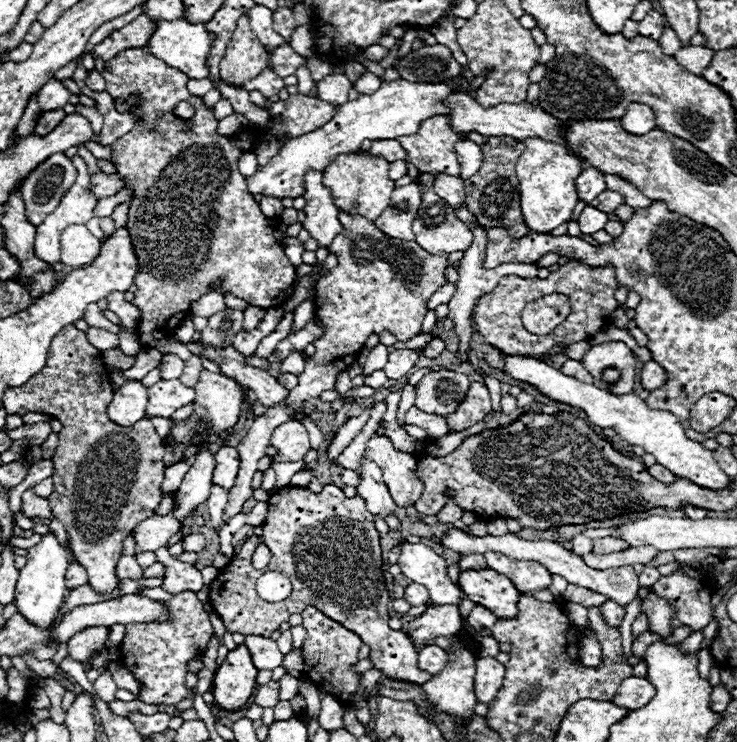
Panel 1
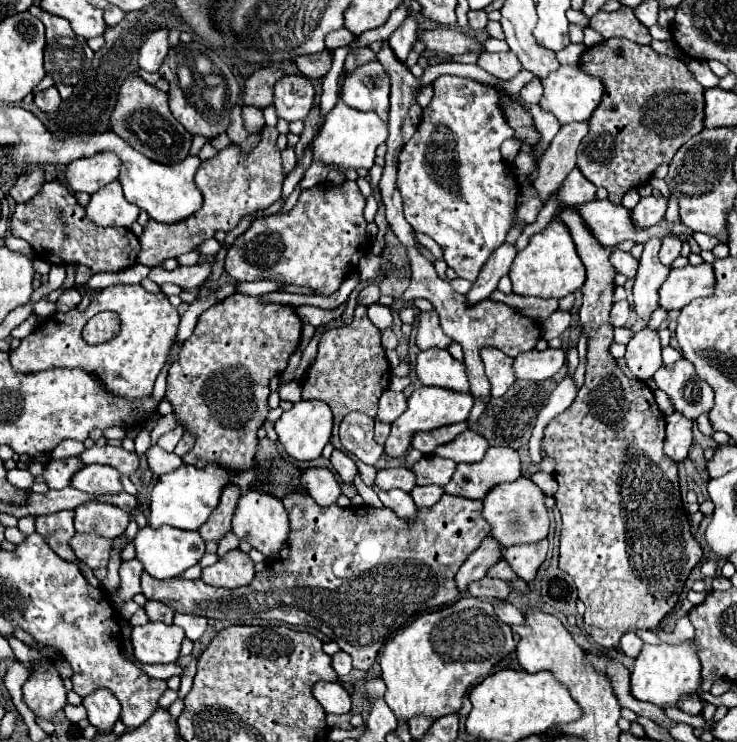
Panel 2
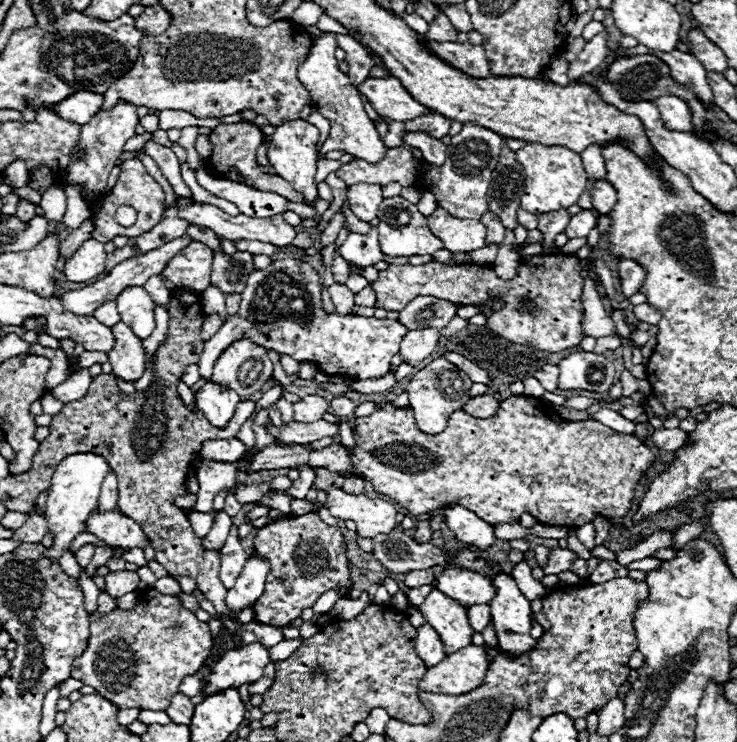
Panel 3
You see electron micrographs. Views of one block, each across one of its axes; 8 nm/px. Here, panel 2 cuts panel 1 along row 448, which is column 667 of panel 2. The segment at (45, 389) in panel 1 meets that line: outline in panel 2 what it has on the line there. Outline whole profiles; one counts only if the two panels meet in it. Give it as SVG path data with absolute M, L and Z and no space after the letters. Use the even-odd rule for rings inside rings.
M610 38L610 40L602 40L600 44L588 48L588 50L584 52L584 56L582 56L580 66L584 68L584 72L588 72L588 74L592 74L592 76L600 76L600 78L604 80L604 84L606 84L606 92L604 92L602 104L596 108L596 112L594 112L592 118L590 118L590 132L588 132L588 136L580 142L578 170L580 170L592 184L596 184L598 188L604 186L604 188L608 190L608 200L610 200L610 202L620 204L622 196L624 196L628 190L640 188L640 186L648 184L650 178L652 178L652 174L656 172L656 168L658 168L660 164L670 164L670 160L672 160L672 156L676 154L676 150L678 150L680 146L684 146L694 134L698 134L698 132L704 128L704 88L702 88L702 84L696 82L694 74L686 68L686 64L684 64L680 58L662 56L662 54L654 52L650 46L640 46L640 44L630 42L630 40L626 40L626 38Z

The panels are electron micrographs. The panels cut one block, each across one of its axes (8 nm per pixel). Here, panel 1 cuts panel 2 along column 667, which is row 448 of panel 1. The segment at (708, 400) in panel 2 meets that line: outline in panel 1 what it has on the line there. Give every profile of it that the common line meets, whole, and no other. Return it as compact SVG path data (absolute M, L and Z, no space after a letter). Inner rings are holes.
M372 436L366 442L366 456L380 464L384 482L390 488L392 498L400 508L414 506L422 494L422 482L416 478L416 458L414 454L404 454L394 450L388 436Z

